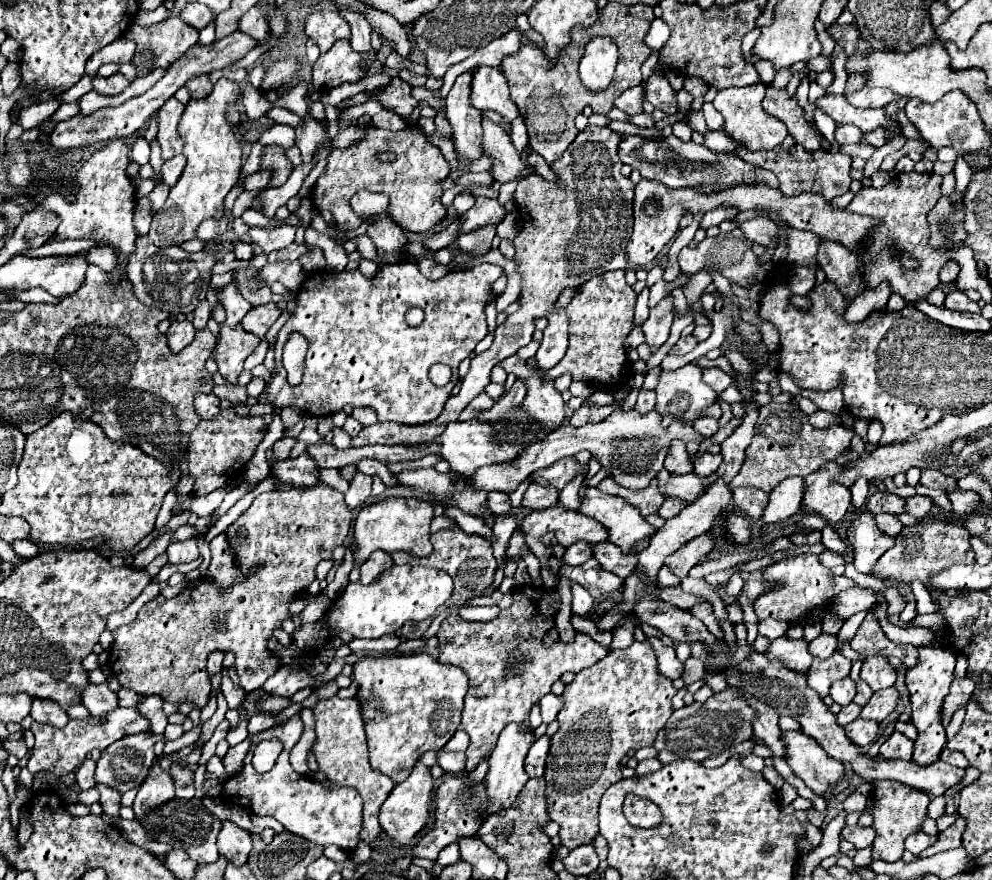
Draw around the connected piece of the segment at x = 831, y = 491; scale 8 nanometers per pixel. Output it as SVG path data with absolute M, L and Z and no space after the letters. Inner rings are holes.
M827 462L817 472L803 478L805 498L801 500L801 512L819 514L829 524L837 524L845 516L851 504L851 492L849 488L831 482L839 470L841 466L837 462Z

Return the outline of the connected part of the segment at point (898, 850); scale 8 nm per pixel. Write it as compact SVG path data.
M871 780L871 786L873 786L871 794L877 800L877 806L873 810L875 839L872 845L872 858L895 862L902 858L907 836L919 832L921 822L927 818L927 804L931 798L917 788L911 788L893 780Z

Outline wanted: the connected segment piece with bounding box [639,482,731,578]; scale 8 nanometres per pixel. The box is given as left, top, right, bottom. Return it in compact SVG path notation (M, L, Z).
M715 482L715 486L711 486L711 490L707 490L707 494L703 494L703 498L697 498L695 502L687 504L675 518L669 518L665 522L663 528L659 528L653 536L651 536L651 544L647 546L647 550L639 552L639 566L643 566L643 570L647 570L647 574L651 574L651 578L657 578L657 572L661 570L667 554L673 554L679 546L687 544L687 540L705 534L711 524L715 522L715 518L727 508L731 500L731 490L729 486L723 486L723 482Z

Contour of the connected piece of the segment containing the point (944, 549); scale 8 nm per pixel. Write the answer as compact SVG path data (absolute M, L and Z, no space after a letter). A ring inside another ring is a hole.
M929 514L921 522L913 526L905 526L903 532L897 534L897 542L891 550L887 550L879 562L875 564L875 576L891 576L903 582L923 580L931 570L939 570L939 566L953 566L953 564L971 564L975 562L975 552L969 544L969 532L963 526L955 526L949 520L939 520L937 516Z

